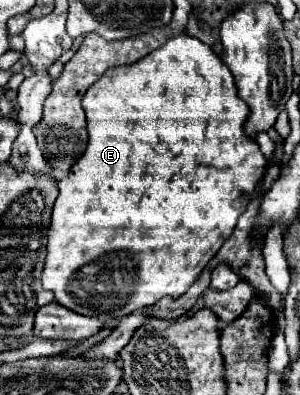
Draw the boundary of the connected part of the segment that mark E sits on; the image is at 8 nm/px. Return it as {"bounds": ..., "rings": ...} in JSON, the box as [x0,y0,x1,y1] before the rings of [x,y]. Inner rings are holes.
{"bounds":[41,32,267,320],"rings":[[[181,32],[175,38],[169,38],[161,48],[153,50],[149,56],[145,56],[135,64],[109,68],[83,94],[81,104],[87,114],[89,144],[85,154],[77,160],[77,164],[73,164],[69,176],[59,182],[59,196],[53,206],[53,216],[51,216],[49,234],[47,234],[49,242],[47,242],[47,258],[45,258],[41,282],[45,290],[51,290],[55,294],[55,300],[61,306],[73,312],[79,312],[83,316],[109,320],[109,318],[121,318],[131,314],[133,310],[151,306],[163,296],[179,298],[181,294],[187,292],[187,288],[199,278],[207,262],[217,254],[223,242],[231,236],[239,216],[245,212],[257,184],[265,174],[267,158],[259,150],[259,144],[245,134],[245,120],[249,116],[249,108],[237,96],[237,86],[227,64],[223,64],[221,56],[215,54],[211,46],[203,44],[199,38],[189,36],[187,32]]]}

